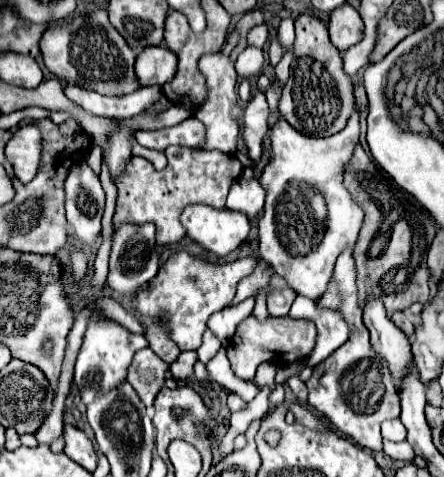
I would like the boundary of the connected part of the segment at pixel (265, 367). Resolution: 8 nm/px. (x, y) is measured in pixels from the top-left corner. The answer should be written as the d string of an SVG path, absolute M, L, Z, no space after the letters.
M270 362L260 364L256 372L256 384L258 388L272 388L272 364Z

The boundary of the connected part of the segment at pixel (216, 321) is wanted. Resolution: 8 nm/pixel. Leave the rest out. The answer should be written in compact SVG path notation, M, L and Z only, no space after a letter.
M254 296L242 300L240 304L236 306L230 306L230 308L224 308L216 314L210 316L208 320L208 328L212 330L212 334L224 344L228 346L230 343L230 338L238 326L238 322L242 322L246 316L250 316L254 310Z

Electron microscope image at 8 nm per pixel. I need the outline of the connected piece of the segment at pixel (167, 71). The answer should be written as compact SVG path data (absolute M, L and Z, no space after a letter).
M164 46L144 48L136 58L134 70L140 86L164 86L176 74L176 56L172 56Z

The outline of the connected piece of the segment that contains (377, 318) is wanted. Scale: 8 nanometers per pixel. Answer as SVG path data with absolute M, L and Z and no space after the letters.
M370 298L364 306L364 324L370 332L372 348L376 350L376 354L388 360L388 368L392 372L396 392L400 392L400 376L404 376L404 368L412 364L412 352L410 352L408 338L388 318L384 304L376 298Z

